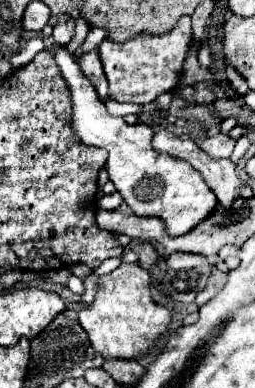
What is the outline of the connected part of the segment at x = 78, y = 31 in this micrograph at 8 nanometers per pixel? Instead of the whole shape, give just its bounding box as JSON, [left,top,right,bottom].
[67,17,90,52]

